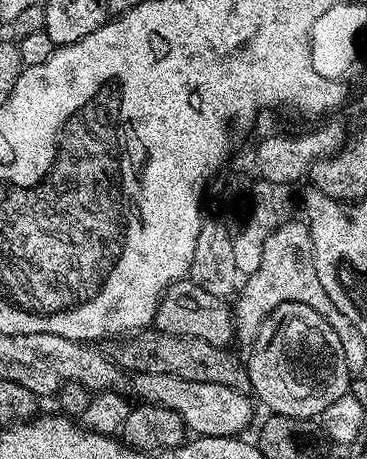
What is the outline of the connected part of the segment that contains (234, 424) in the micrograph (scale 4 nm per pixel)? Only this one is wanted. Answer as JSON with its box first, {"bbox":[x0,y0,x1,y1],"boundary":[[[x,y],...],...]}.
{"bbox":[130,373,252,437],"boundary":[[[136,373],[130,378],[131,389],[139,396],[138,400],[152,405],[164,405],[177,415],[181,415],[183,424],[192,434],[201,437],[233,437],[242,434],[242,429],[251,421],[252,398],[233,387],[223,387],[221,383],[199,383],[177,375],[157,375],[156,373]]]}

